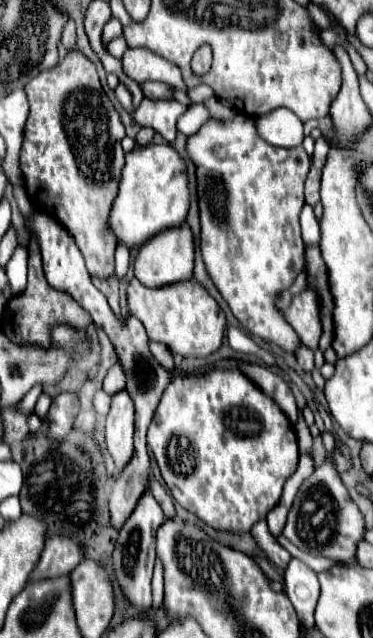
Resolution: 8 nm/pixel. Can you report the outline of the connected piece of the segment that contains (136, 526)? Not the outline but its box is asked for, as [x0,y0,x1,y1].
[113,492,165,610]

